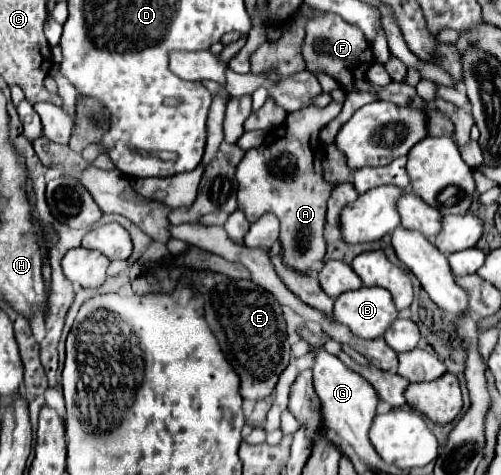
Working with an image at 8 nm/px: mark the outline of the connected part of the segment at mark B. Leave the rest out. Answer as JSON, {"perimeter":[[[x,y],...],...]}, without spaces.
{"perimeter":[[[362,286],[354,292],[344,292],[334,302],[336,322],[348,326],[356,336],[374,340],[380,338],[398,318],[392,296],[380,286]]]}

